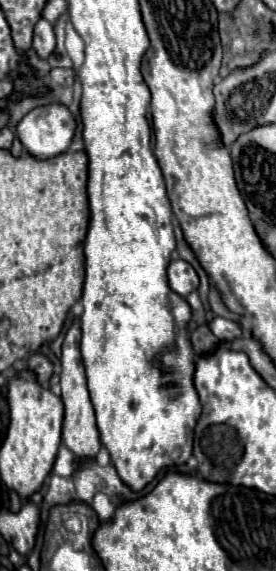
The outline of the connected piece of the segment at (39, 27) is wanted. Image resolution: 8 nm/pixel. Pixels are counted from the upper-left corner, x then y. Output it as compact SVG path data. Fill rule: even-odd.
M40 18L38 24L34 26L34 50L38 52L38 56L46 58L50 56L50 52L56 46L56 38L54 38L54 28L48 20Z

